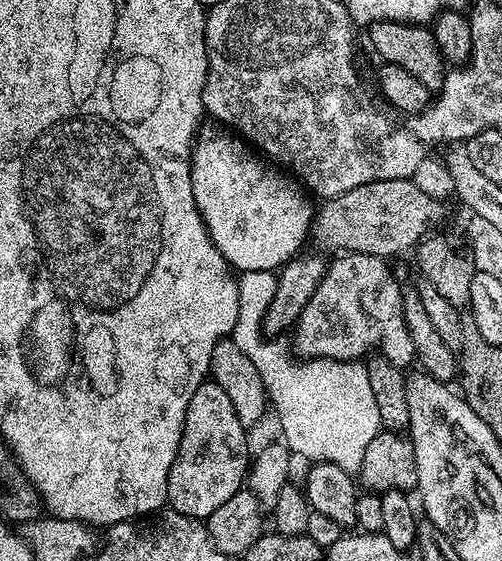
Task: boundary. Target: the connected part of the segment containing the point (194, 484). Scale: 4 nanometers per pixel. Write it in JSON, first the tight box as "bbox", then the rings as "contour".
{"bbox":[167,379,251,519],"contour":[[[212,379],[205,380],[191,395],[183,423],[183,435],[171,475],[167,479],[167,505],[174,513],[208,519],[215,507],[223,507],[231,495],[246,484],[251,462],[247,431],[235,415],[231,399]]]}

